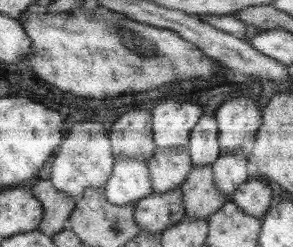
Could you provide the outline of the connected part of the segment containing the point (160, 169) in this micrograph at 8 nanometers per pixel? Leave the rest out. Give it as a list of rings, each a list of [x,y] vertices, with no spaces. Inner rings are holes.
[[[188,144],[156,148],[146,163],[153,190],[160,193],[179,188],[193,167]]]

